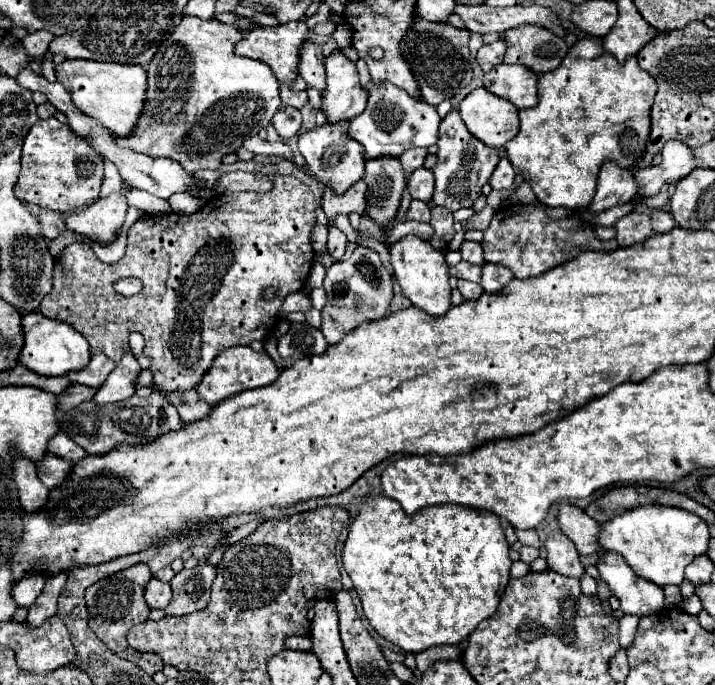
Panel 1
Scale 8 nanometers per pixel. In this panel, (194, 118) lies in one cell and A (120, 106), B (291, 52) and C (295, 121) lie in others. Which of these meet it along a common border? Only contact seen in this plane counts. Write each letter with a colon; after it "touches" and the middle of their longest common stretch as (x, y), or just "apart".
A: touches (143, 107)
B: touches (255, 58)
C: touches (274, 114)

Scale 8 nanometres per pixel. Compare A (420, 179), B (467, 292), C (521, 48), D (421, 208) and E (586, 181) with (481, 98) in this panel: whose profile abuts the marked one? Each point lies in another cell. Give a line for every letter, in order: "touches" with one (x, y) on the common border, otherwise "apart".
A: apart
B: apart
C: apart
D: apart
E: touches (517, 133)

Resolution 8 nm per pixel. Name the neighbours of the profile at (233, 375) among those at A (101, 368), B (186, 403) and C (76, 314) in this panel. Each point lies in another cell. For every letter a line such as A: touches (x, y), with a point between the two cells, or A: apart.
A: apart
B: touches (203, 398)
C: touches (215, 359)

